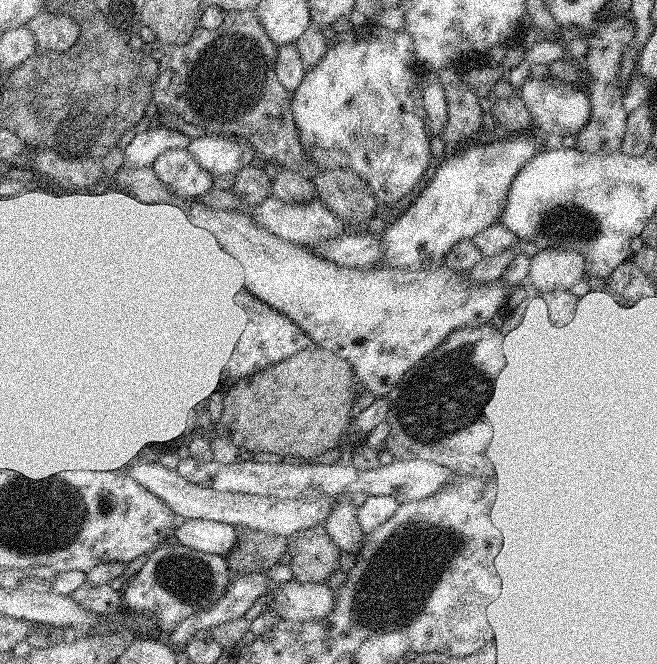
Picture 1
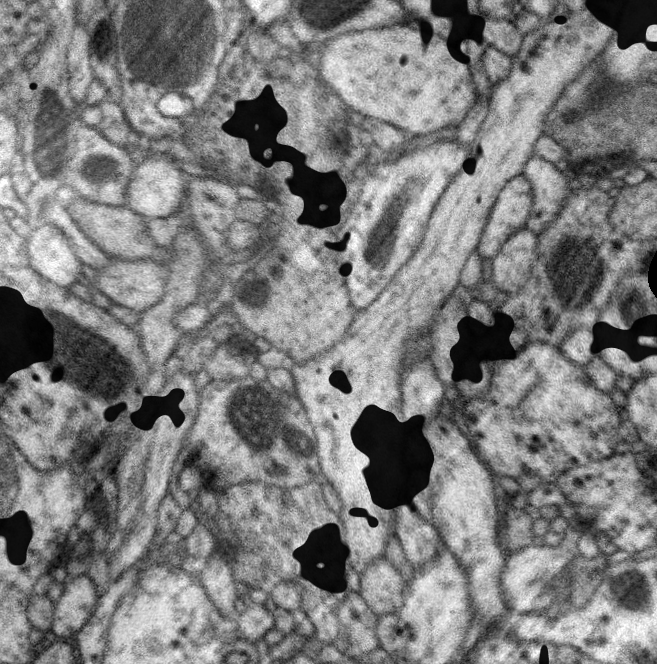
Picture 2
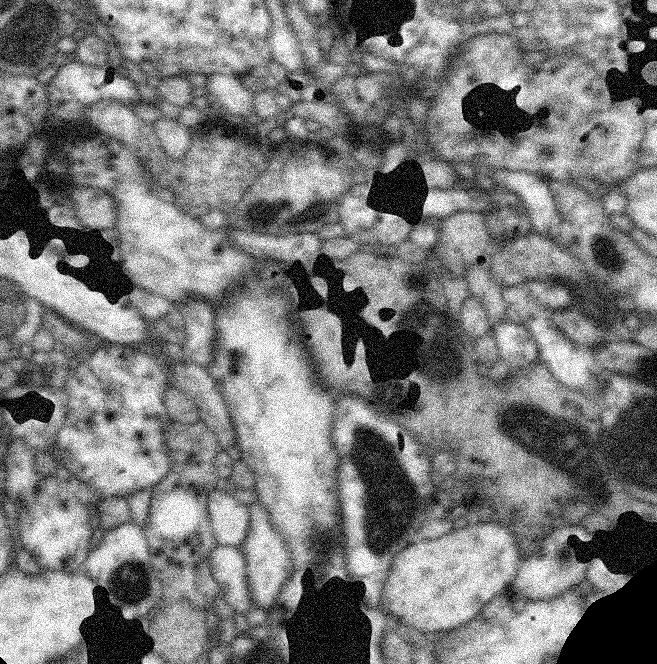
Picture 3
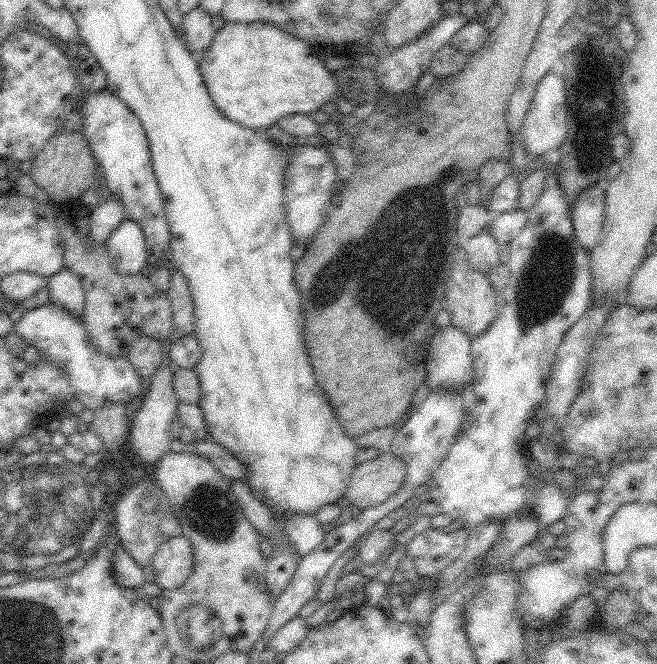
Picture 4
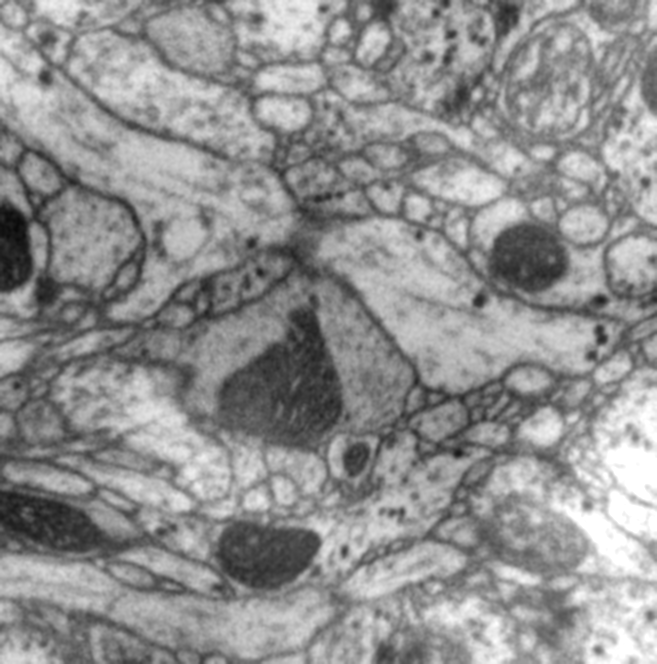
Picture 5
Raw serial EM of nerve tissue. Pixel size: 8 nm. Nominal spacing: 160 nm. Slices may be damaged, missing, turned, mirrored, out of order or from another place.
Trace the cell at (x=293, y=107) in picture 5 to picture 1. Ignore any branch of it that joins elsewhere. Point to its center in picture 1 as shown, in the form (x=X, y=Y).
(x=222, y=155)

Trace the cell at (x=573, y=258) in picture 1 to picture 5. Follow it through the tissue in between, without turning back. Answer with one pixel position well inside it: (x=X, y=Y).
(x=583, y=224)

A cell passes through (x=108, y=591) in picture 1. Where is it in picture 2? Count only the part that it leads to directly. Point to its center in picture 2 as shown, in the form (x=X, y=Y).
(x=80, y=77)

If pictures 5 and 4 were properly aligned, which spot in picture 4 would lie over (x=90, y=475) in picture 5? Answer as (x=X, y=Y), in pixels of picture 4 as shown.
(x=528, y=118)

